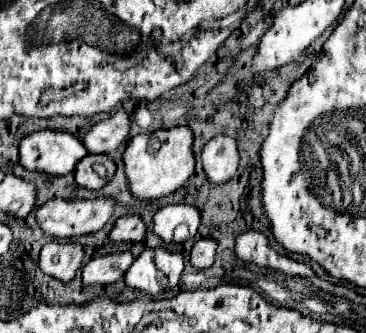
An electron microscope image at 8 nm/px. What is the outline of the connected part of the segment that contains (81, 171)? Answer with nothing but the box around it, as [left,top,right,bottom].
[75,154,109,190]

